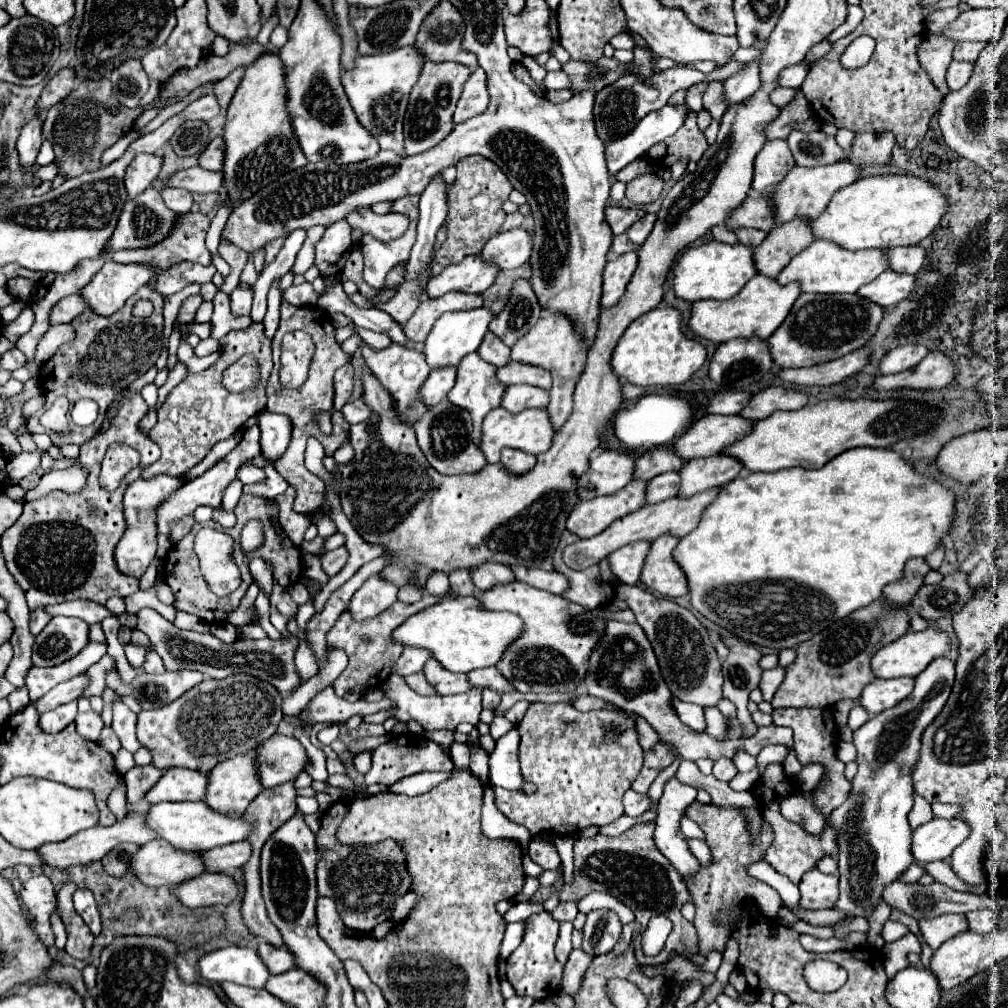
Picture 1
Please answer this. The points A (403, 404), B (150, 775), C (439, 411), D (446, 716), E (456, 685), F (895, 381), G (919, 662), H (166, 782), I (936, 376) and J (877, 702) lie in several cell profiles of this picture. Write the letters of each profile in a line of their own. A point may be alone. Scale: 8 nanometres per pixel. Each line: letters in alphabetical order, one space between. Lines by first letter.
A
B
C
D
E
F I
G
H
J

